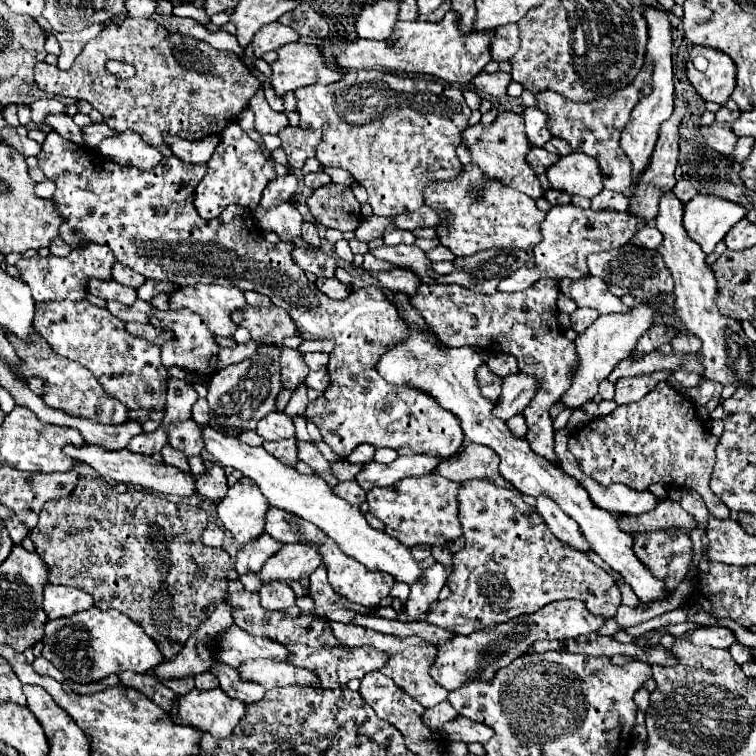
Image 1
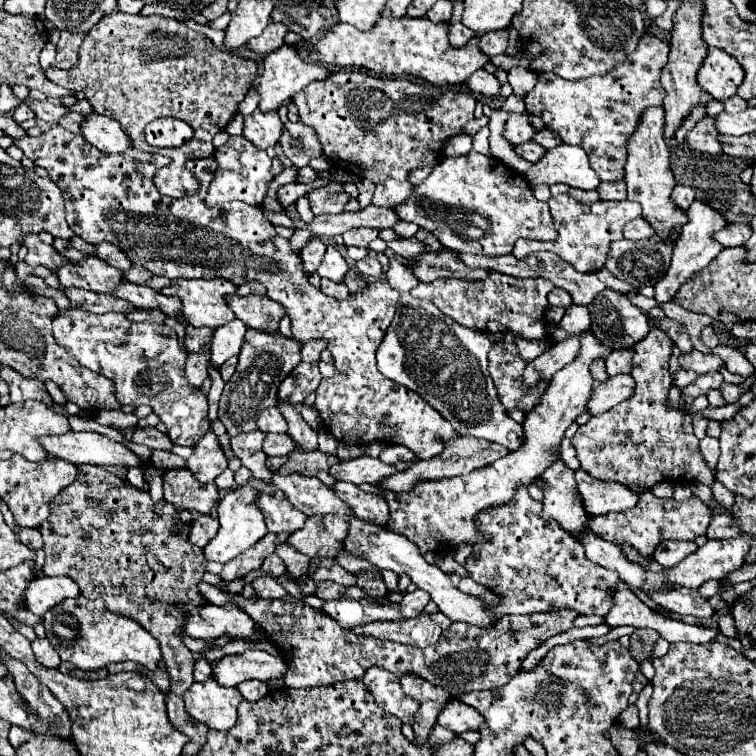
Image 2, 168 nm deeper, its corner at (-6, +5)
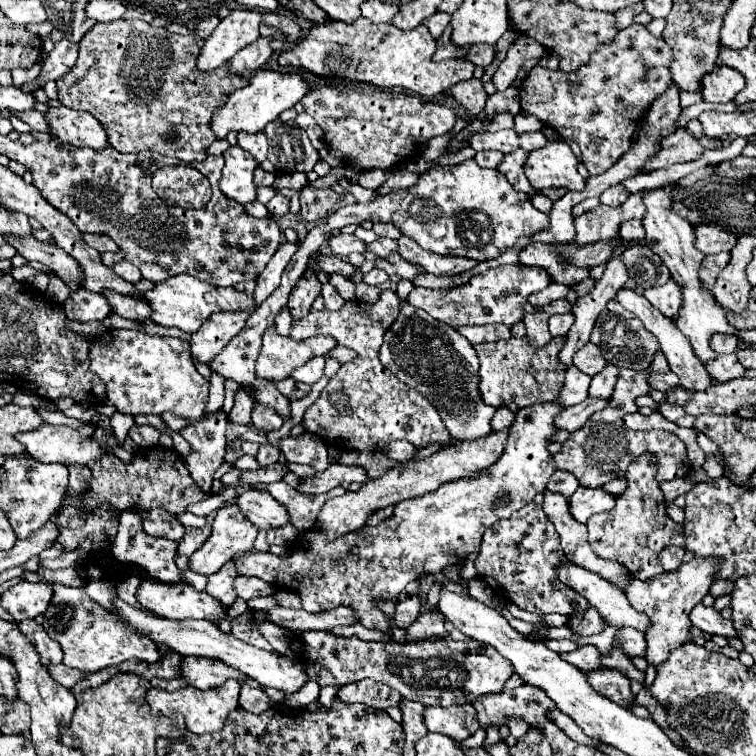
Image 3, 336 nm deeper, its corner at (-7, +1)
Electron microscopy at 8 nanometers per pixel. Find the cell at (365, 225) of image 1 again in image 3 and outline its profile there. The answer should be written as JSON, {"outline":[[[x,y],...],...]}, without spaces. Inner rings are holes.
{"outline":[[[339,233],[339,235],[329,237],[329,247],[339,257],[347,257],[353,251],[355,253],[367,253],[367,243],[363,243],[355,235],[347,235],[347,233]]]}

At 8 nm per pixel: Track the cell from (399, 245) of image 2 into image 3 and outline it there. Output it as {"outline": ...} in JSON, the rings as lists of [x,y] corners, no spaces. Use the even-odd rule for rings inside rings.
{"outline":[[[377,239],[377,241],[369,243],[367,247],[369,247],[369,251],[373,251],[377,257],[387,259],[389,255],[395,253],[395,245],[397,245],[397,241],[393,241],[393,239]]]}

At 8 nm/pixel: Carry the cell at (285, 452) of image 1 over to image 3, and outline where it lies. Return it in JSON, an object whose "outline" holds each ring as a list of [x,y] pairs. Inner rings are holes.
{"outline":[[[267,443],[267,445],[261,445],[261,449],[257,453],[257,461],[259,461],[261,467],[265,467],[265,465],[275,463],[279,459],[279,455],[281,455],[281,451],[277,447],[273,447],[273,445]]]}

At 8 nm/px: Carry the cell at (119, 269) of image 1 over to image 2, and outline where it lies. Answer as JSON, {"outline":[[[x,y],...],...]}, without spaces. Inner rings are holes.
{"outline":[[[102,241],[102,243],[96,245],[96,249],[98,249],[98,257],[102,257],[102,261],[106,261],[108,265],[112,265],[112,267],[116,267],[120,271],[130,269],[130,259],[118,247],[114,247],[112,243]]]}

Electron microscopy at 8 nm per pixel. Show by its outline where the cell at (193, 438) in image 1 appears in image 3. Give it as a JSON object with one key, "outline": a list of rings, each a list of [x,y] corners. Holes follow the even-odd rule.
{"outline":[[[107,329],[91,341],[91,371],[107,385],[107,399],[119,413],[149,415],[171,411],[177,417],[201,421],[209,401],[209,381],[201,377],[191,359],[189,341],[159,337],[143,331]]]}

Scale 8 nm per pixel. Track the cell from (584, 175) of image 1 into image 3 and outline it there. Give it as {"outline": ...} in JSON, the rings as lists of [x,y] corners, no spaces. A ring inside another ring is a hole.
{"outline":[[[551,141],[543,149],[531,151],[525,161],[525,175],[535,191],[547,187],[565,187],[569,191],[583,191],[585,179],[577,171],[579,159],[569,145]]]}

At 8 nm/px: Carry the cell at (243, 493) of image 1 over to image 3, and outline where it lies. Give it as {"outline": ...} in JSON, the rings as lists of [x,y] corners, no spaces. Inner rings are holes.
{"outline":[[[229,503],[217,511],[213,533],[205,541],[205,545],[193,553],[189,569],[199,575],[211,575],[237,553],[251,551],[255,537],[255,525],[251,525],[247,517],[243,517],[243,511],[237,503]]]}

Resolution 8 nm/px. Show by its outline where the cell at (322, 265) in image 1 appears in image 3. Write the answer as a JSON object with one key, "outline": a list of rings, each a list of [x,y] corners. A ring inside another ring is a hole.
{"outline":[[[331,273],[331,275],[329,275],[329,283],[341,293],[341,297],[343,297],[345,301],[355,299],[355,285],[353,285],[353,281],[345,279],[343,275],[335,275],[335,273]]]}

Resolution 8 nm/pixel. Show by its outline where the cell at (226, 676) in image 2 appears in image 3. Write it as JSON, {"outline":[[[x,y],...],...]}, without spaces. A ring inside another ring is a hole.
{"outline":[[[185,657],[181,675],[189,681],[189,685],[197,689],[215,689],[221,687],[227,679],[235,679],[239,683],[249,679],[243,677],[243,673],[239,673],[237,669],[231,669],[229,665],[223,665],[221,661],[209,657]]]}

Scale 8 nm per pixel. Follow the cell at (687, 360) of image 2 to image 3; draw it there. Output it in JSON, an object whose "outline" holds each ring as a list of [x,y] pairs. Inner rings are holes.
{"outline":[[[729,353],[729,355],[719,355],[715,357],[715,361],[707,361],[707,365],[703,365],[711,377],[713,383],[723,383],[723,381],[731,381],[737,377],[745,375],[743,365],[737,359],[737,353]]]}

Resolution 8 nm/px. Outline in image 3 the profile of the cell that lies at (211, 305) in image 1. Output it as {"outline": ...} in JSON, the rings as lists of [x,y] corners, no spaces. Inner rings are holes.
{"outline":[[[177,275],[177,277],[169,277],[169,279],[157,283],[155,289],[145,293],[145,297],[153,309],[151,321],[155,321],[157,325],[179,327],[187,333],[195,333],[195,329],[199,329],[203,325],[203,321],[207,317],[211,317],[211,313],[219,311],[215,305],[209,305],[205,301],[205,293],[209,293],[211,289],[215,289],[215,285],[207,285],[191,275]]]}

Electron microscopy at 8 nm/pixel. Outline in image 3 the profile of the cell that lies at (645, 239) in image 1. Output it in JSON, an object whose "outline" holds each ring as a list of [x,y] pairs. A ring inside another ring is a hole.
{"outline":[[[631,219],[631,221],[627,221],[625,225],[621,225],[621,239],[625,239],[625,241],[635,241],[635,239],[643,239],[643,233],[645,233],[645,229],[643,229],[643,225],[641,225],[641,221],[637,221],[637,219]]]}

